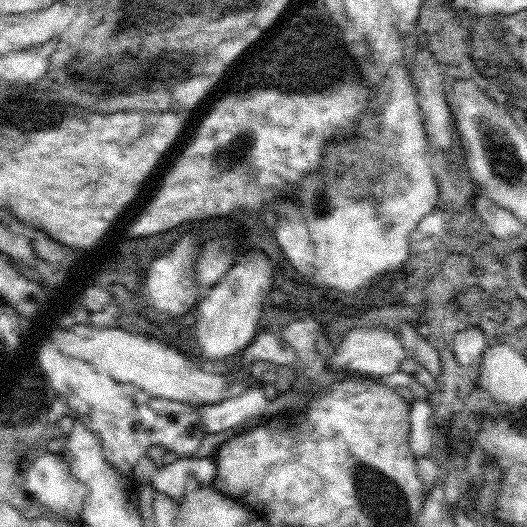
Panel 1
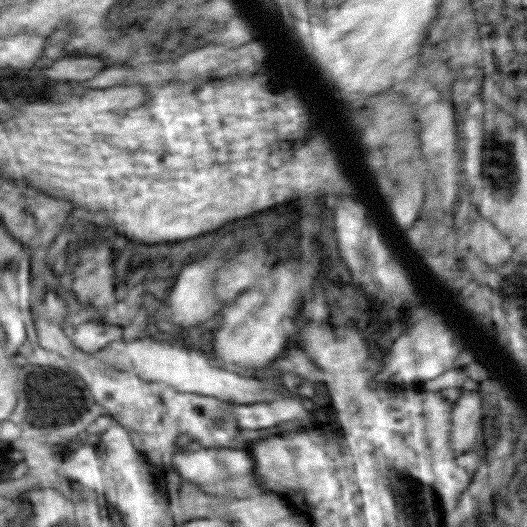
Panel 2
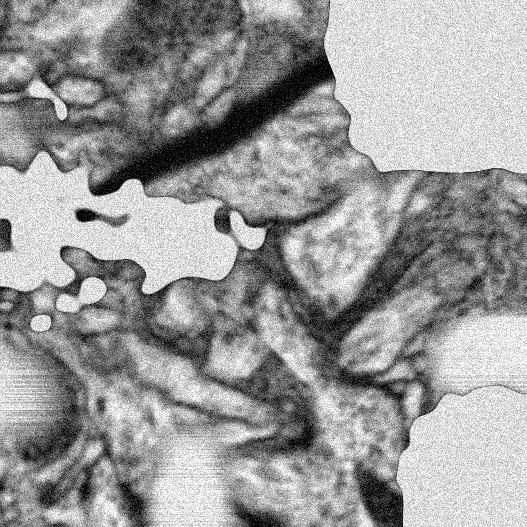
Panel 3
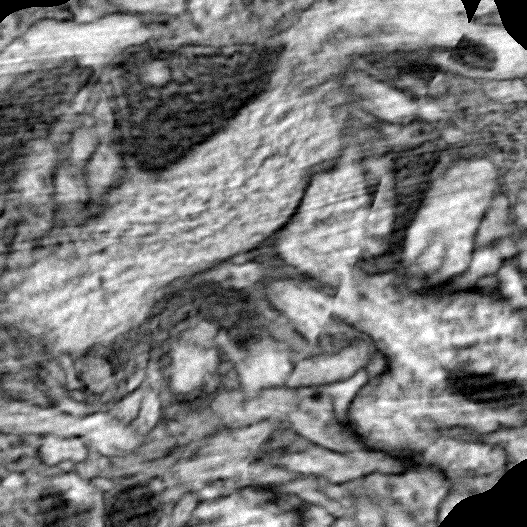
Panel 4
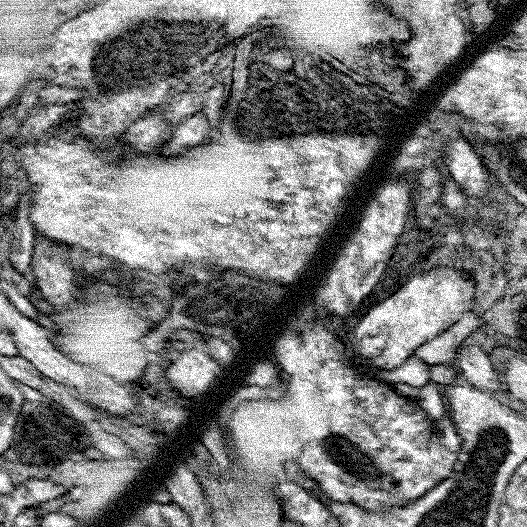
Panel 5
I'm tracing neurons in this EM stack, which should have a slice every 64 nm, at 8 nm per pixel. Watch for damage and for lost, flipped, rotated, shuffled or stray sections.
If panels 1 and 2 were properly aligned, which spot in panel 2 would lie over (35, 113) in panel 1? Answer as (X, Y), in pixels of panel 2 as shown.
(28, 88)

